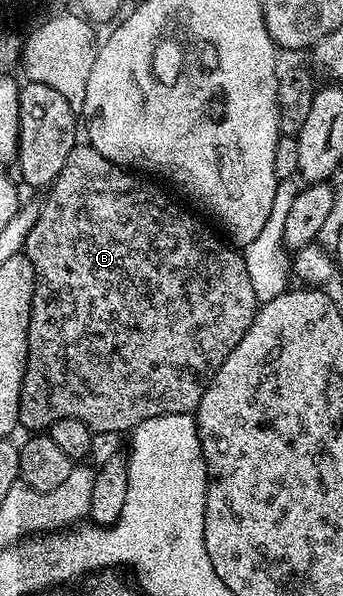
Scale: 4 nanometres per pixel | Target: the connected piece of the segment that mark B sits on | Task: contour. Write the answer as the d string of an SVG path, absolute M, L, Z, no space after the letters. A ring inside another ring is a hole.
M77 145L70 157L66 157L62 173L58 173L52 186L47 188L45 195L48 196L42 199L38 221L34 221L34 229L30 229L30 237L26 237L23 249L23 254L27 255L34 265L36 274L34 301L30 313L28 360L24 384L20 390L20 427L28 430L28 433L47 432L54 421L66 417L82 421L96 433L128 433L150 417L187 415L195 412L196 406L202 401L202 393L207 389L208 382L214 377L222 361L230 357L234 345L242 341L246 329L250 329L254 321L258 300L254 293L254 285L250 285L250 273L246 273L243 254L231 242L221 238L215 230L212 232L198 216L191 215L184 207L179 207L162 188L155 187L147 181L152 182L133 173L129 168L120 167L114 161L102 157L98 149L90 145Z

